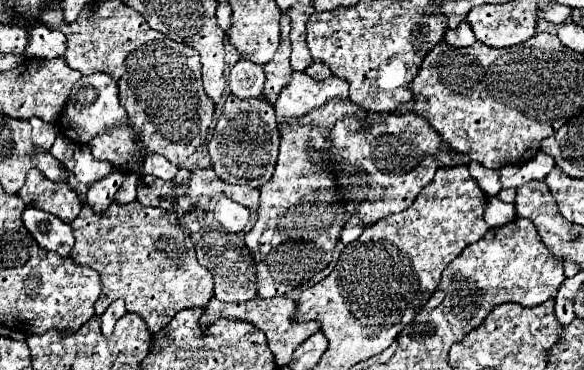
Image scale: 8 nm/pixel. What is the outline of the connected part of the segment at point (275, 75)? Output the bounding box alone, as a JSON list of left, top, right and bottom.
[263,16,293,106]

